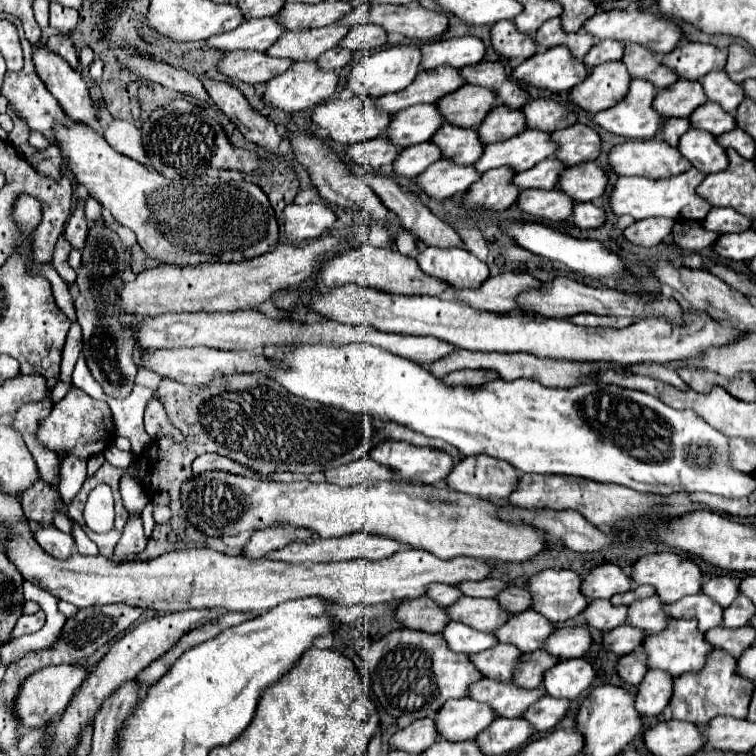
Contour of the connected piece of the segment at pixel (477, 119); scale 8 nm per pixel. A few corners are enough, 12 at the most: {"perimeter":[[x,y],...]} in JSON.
{"perimeter":[[465,83],[439,99],[447,123],[477,129],[497,99]]}

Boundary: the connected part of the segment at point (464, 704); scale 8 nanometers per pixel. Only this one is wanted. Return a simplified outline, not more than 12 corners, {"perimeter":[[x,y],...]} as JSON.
{"perimeter":[[469,697],[437,713],[441,739],[475,739],[497,713]]}

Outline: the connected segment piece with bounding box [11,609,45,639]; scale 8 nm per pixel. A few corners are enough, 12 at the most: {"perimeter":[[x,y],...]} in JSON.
{"perimeter":[[41,609],[33,615],[21,615],[11,633],[35,633],[45,625],[45,613]]}

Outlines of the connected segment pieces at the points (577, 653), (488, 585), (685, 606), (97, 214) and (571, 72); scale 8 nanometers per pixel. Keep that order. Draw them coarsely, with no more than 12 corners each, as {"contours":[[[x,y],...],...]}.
{"contours":[[[589,627],[557,629],[543,649],[583,657],[593,645]],[[501,579],[459,583],[469,597],[497,597],[509,585]],[[705,593],[665,605],[673,619],[697,619],[699,631],[721,625],[723,607]],[[93,197],[87,199],[85,215],[91,225],[101,223],[103,207]],[[559,45],[513,71],[519,83],[561,93],[591,69]]]}

